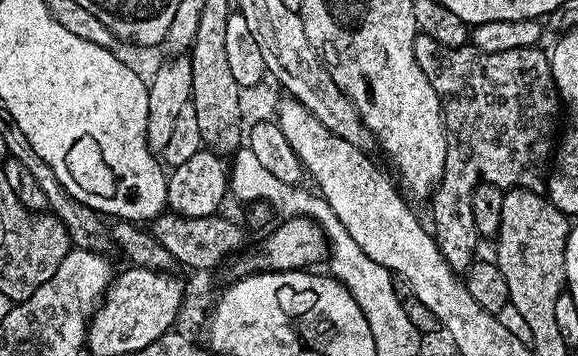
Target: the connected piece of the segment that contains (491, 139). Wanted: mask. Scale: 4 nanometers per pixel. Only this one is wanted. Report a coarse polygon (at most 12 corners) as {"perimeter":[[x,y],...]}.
{"perimeter":[[419,34],[443,107],[433,235],[466,273],[478,184],[542,193],[561,101],[542,47]]}

